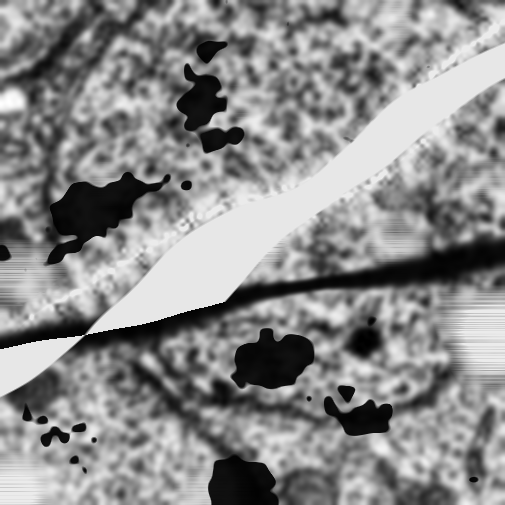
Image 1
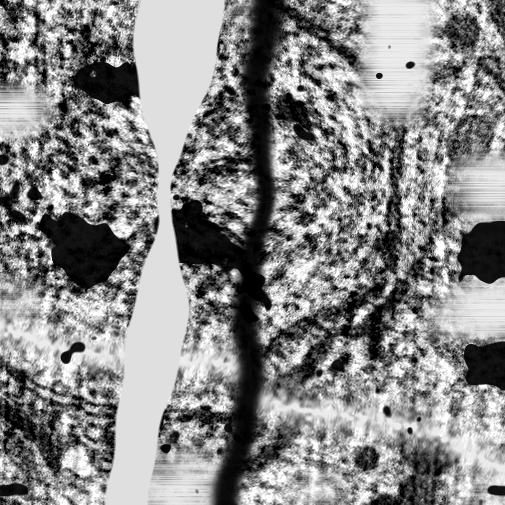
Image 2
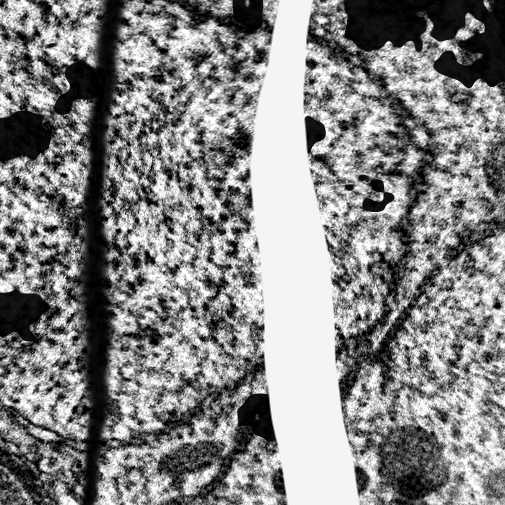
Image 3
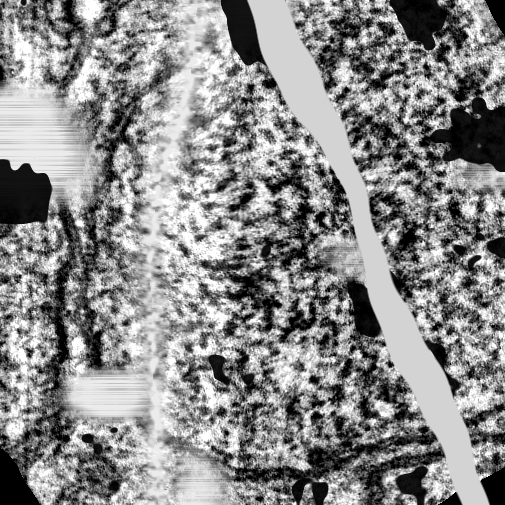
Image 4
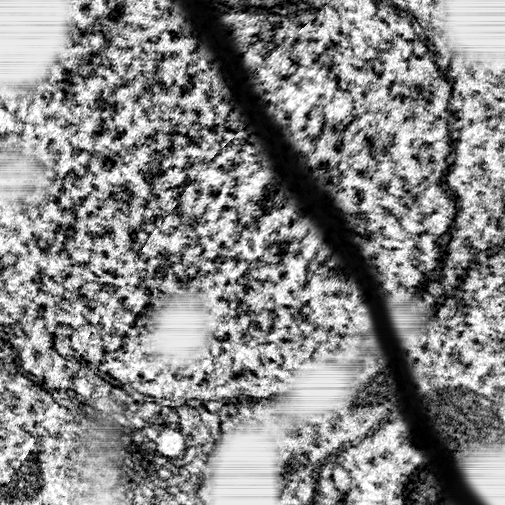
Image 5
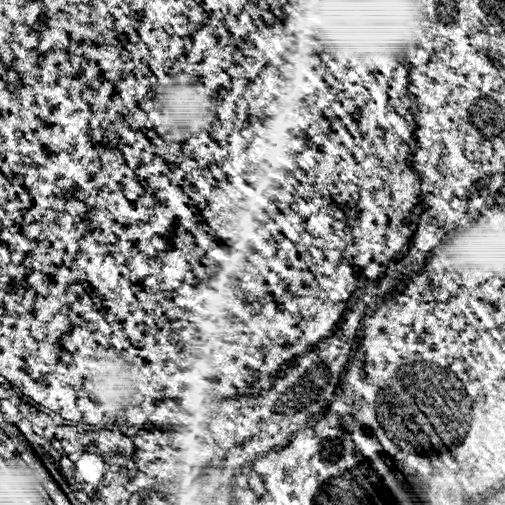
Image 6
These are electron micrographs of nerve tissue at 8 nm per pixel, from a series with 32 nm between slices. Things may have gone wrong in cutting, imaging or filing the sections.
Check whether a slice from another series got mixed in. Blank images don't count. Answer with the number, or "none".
none

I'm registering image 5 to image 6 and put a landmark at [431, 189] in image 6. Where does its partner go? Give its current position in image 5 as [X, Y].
[465, 209]

